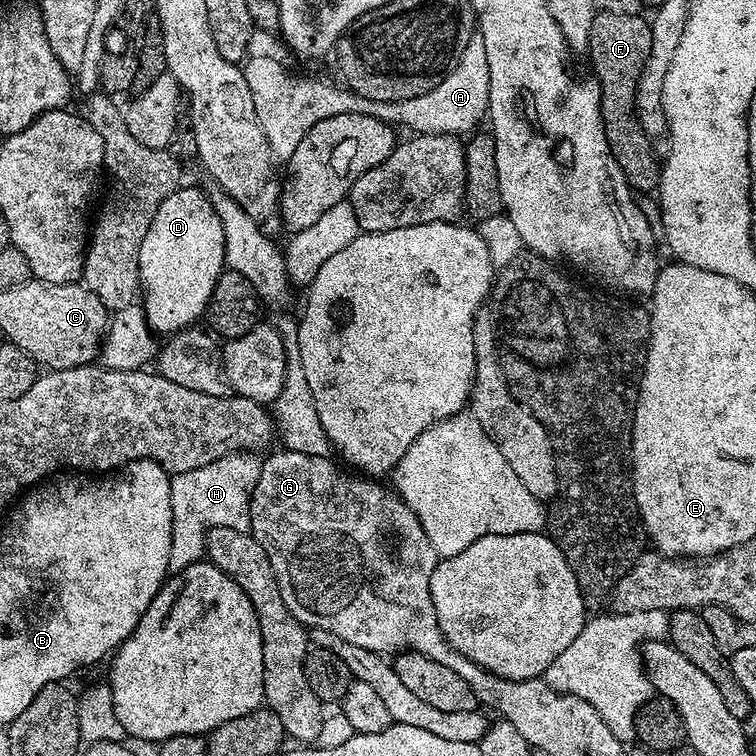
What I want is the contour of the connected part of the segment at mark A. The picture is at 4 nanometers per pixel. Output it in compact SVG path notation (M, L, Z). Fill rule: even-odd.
M474 32L470 42L462 50L451 70L440 80L438 86L416 98L381 102L362 98L360 110L368 117L378 118L393 126L408 126L416 134L450 133L463 135L482 120L488 111L490 72L486 59L486 44L479 32Z

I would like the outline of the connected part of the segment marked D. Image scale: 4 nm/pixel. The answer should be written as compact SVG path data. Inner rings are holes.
M177 187L166 198L166 202L162 202L162 206L158 206L158 214L154 214L154 222L150 222L150 230L146 230L146 238L142 238L142 246L138 250L138 270L140 271L140 292L142 293L142 305L144 307L144 315L148 319L148 327L153 333L175 334L189 326L197 323L196 319L203 317L208 311L208 303L210 302L210 294L214 290L214 286L218 282L218 278L226 270L224 262L224 242L223 228L220 221L220 213L215 203L208 201L208 196L204 192L199 192L196 188Z

